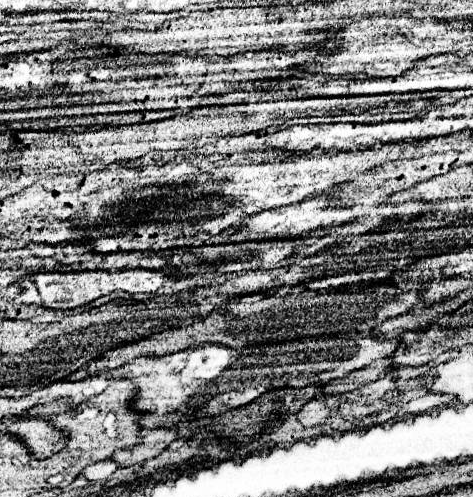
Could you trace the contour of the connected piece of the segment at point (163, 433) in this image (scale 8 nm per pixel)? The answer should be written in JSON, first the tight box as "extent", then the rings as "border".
{"extent":[110,429,178,467],"border":[[[154,429],[154,431],[140,431],[140,439],[132,449],[116,451],[110,459],[116,461],[120,467],[130,467],[160,455],[178,435],[172,429]]]}

